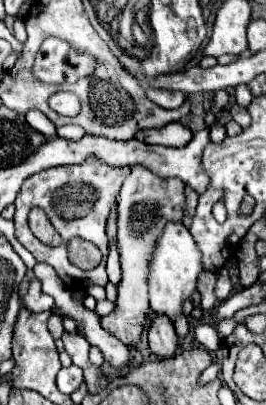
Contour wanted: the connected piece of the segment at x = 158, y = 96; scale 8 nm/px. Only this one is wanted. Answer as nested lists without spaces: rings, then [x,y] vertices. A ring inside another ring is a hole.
[[[146,89],[146,95],[150,101],[154,101],[164,109],[178,109],[186,99],[182,91],[168,91],[168,89]]]

